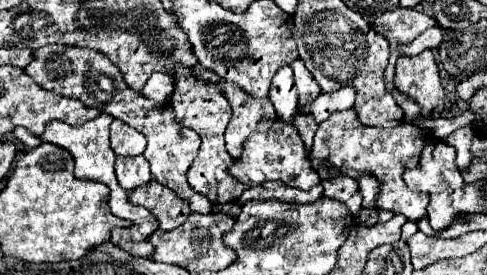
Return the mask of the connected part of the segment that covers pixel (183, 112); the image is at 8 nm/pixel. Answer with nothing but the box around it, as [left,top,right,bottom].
[172,65,248,203]

